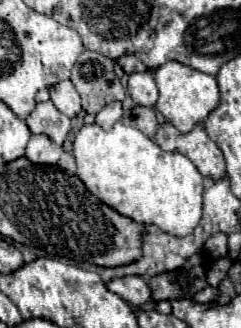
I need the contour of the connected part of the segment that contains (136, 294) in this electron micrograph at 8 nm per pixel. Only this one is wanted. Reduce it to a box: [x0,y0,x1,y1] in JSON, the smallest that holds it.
[106,276,150,306]

